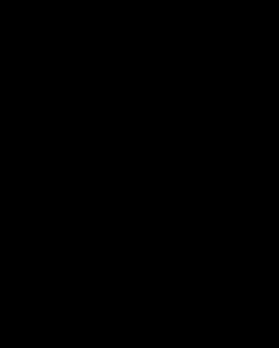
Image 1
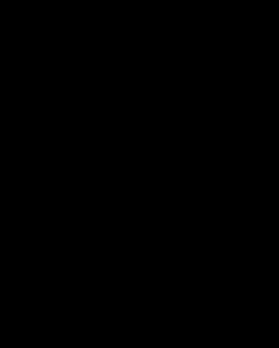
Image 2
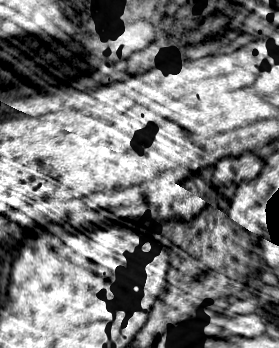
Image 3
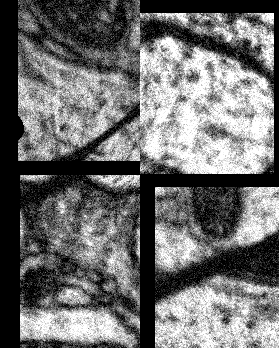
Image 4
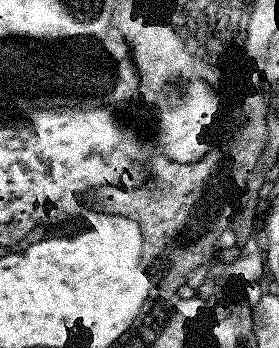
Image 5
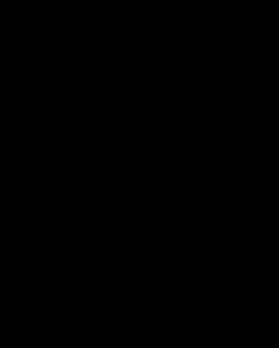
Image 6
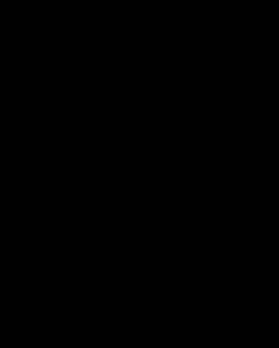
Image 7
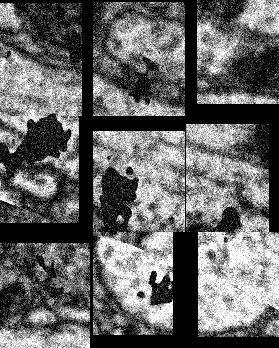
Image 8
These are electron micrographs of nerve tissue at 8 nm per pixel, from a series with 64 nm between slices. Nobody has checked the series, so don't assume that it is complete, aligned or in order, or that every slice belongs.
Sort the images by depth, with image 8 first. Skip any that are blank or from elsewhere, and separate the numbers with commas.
8, 4, 3, 5

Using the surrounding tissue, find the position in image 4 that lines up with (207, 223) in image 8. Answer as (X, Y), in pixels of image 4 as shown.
(184, 21)

